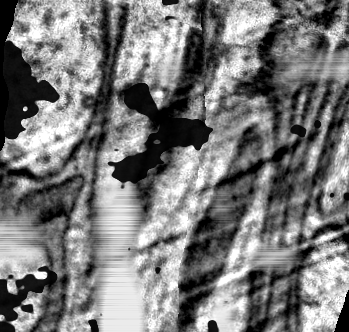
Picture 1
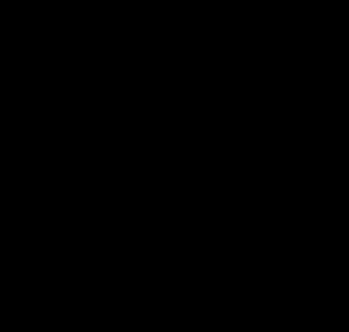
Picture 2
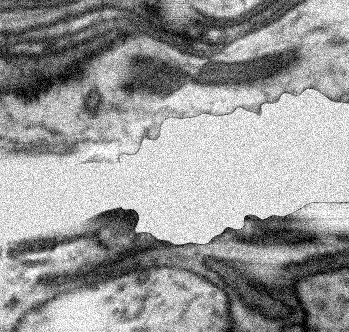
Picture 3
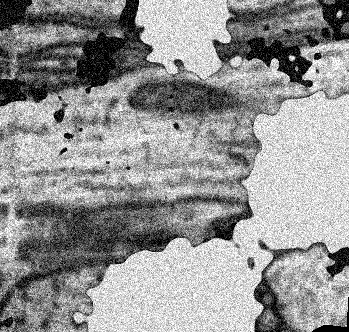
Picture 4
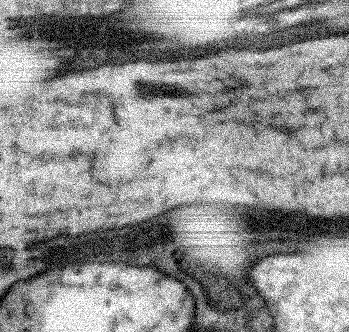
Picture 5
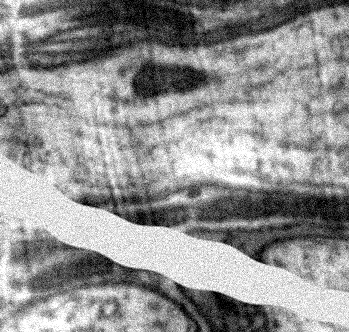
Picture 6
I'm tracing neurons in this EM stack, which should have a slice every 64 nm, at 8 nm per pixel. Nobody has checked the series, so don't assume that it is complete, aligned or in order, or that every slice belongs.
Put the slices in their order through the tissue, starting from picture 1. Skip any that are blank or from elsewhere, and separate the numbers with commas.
1, 3, 4, 6, 5

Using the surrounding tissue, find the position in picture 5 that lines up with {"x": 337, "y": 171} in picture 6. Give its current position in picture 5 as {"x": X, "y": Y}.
{"x": 338, "y": 187}

